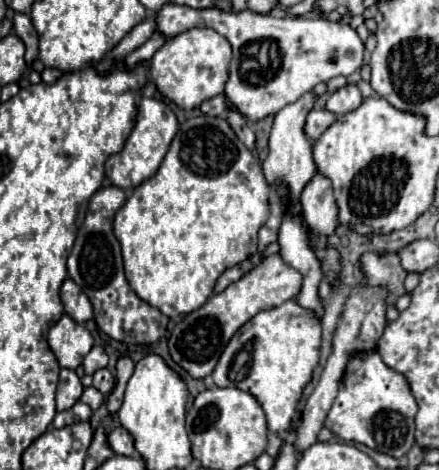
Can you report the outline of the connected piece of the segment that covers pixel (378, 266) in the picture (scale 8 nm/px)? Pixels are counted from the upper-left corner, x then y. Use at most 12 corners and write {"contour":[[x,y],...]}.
{"contour":[[397,254],[361,256],[369,284],[389,290],[387,320],[399,312],[395,300],[405,294],[407,272]]}

